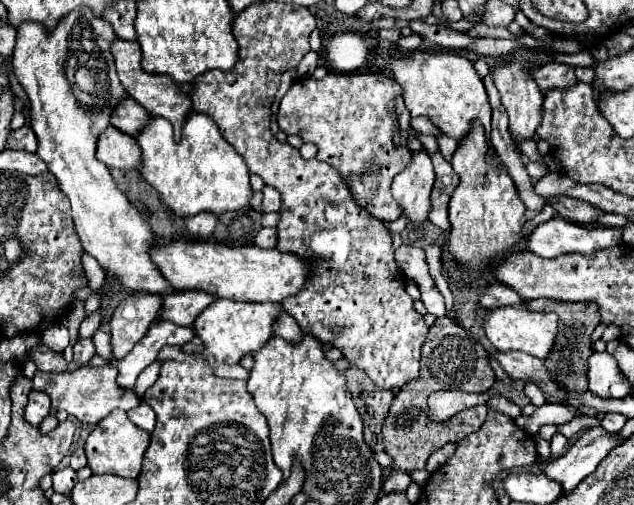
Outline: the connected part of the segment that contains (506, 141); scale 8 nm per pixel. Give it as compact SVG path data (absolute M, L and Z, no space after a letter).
M485 76L483 78L483 84L487 88L489 102L491 102L491 108L493 108L491 144L493 144L495 152L497 152L497 156L501 158L501 162L505 164L509 176L513 178L513 182L515 182L515 186L519 190L519 196L523 200L523 204L527 206L527 210L543 210L545 198L539 196L539 194L535 194L533 184L531 184L531 178L529 178L529 174L525 170L525 164L521 162L521 152L515 146L515 142L511 142L509 118L507 118L507 112L503 110L503 104L499 100L499 92L493 86L491 76Z

